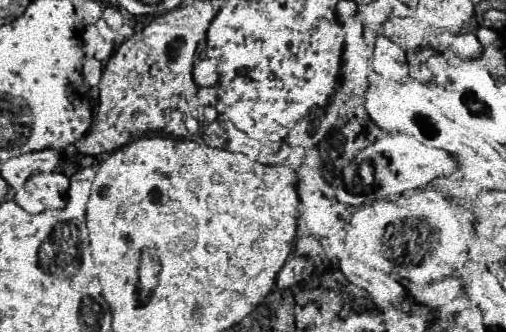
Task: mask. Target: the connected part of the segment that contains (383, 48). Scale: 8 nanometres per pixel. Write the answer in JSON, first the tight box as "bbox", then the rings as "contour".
{"bbox":[372,36,410,82],"contour":[[[378,36],[372,54],[372,70],[384,78],[406,82],[410,80],[410,72],[404,64],[406,52],[402,52],[402,48],[398,48],[396,44],[390,44],[390,40],[386,40],[384,36]]]}

